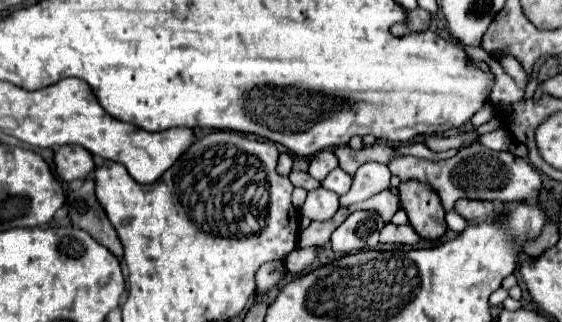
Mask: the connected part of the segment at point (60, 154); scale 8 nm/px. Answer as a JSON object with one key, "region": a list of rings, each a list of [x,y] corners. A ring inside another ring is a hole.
{"region":[[[58,146],[54,150],[56,176],[64,182],[84,180],[94,170],[92,154],[82,146]]]}

